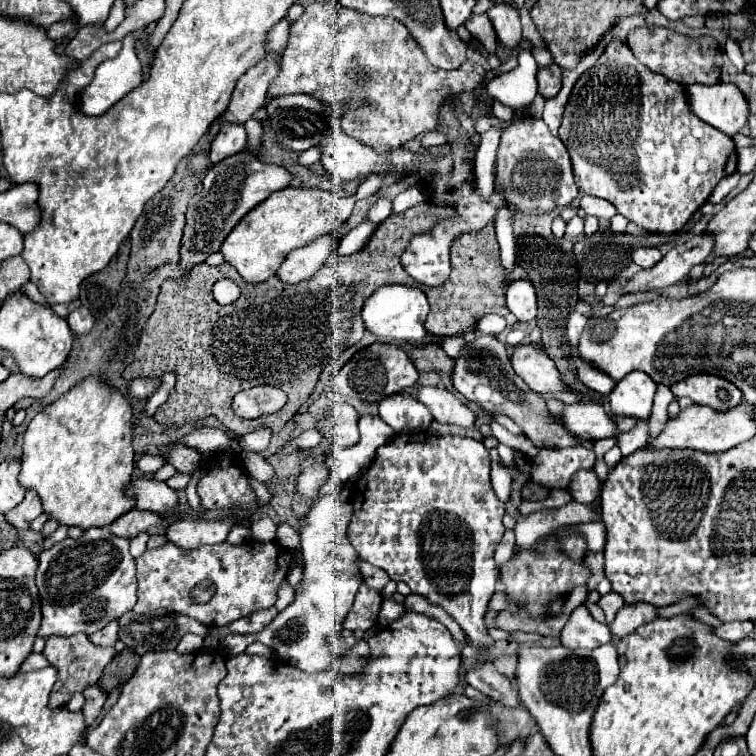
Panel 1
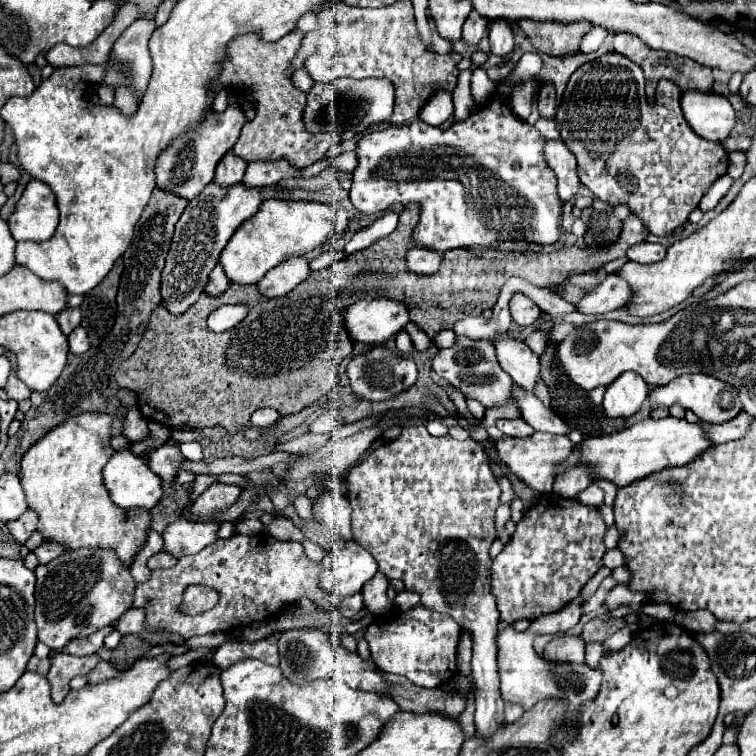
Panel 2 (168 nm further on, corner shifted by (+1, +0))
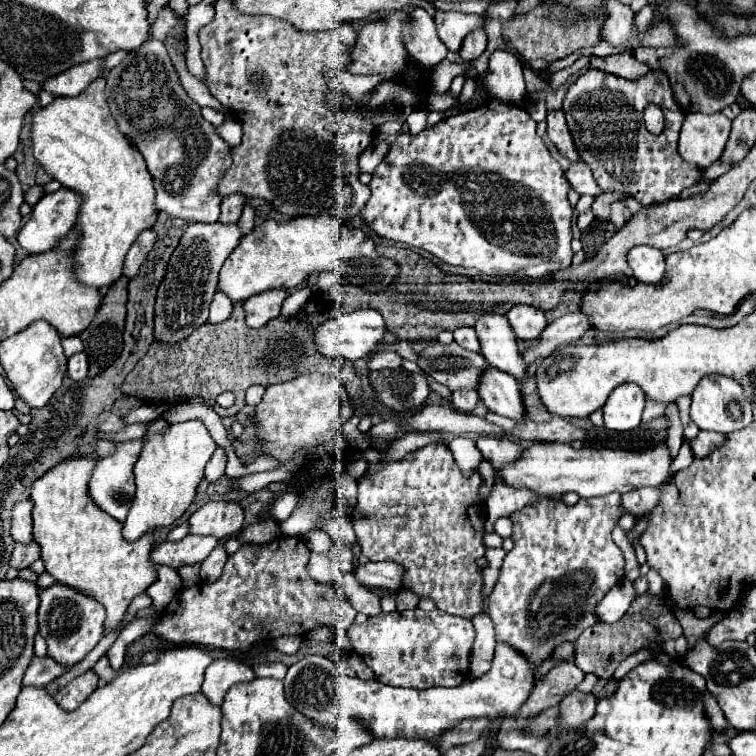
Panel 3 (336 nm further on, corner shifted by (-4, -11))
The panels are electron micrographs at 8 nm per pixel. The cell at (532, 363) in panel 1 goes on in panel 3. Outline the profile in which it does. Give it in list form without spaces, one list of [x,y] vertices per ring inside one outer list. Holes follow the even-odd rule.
[[[497,313],[481,315],[475,323],[475,331],[481,343],[481,355],[487,359],[487,363],[501,371],[507,371],[515,379],[525,377],[527,367],[523,367],[515,333],[511,331],[511,325],[507,323],[505,315]]]

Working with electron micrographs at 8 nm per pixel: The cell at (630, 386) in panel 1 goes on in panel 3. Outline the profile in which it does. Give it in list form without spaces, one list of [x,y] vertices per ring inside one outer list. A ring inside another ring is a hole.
[[[623,383],[623,387],[617,387],[603,405],[605,427],[617,433],[635,429],[641,423],[643,405],[645,395],[641,387],[635,387],[635,383]]]

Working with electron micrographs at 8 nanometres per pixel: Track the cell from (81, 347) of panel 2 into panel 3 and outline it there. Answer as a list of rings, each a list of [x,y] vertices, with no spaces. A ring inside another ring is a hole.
[[[77,353],[77,355],[69,357],[67,375],[77,381],[83,381],[87,377],[87,355],[85,353]]]

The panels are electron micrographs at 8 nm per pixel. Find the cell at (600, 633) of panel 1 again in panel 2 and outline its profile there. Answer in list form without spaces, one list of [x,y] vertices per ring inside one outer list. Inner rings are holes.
[[[560,634],[550,644],[546,644],[544,650],[546,660],[576,660],[582,662],[586,656],[586,642],[580,634],[570,636],[570,634]]]

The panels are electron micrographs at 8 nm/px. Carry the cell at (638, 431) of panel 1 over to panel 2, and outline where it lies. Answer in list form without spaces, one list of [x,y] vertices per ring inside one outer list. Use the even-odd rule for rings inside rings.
[[[682,374],[664,386],[654,386],[648,392],[648,402],[650,406],[666,406],[666,408],[670,408],[672,404],[680,404],[682,408],[692,410],[702,422],[708,424],[724,424],[742,410],[738,390],[708,374]]]

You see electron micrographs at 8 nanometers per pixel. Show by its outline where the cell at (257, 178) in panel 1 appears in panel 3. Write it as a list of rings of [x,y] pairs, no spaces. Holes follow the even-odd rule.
[[[195,223],[189,225],[181,237],[181,243],[173,251],[167,273],[157,289],[155,301],[155,327],[153,337],[161,343],[177,343],[189,337],[197,327],[207,323],[209,305],[217,289],[217,275],[225,259],[239,245],[239,227],[223,227],[223,223]]]

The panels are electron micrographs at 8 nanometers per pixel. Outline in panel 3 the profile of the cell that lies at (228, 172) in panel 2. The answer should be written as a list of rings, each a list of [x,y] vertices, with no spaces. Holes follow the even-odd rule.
[[[227,195],[221,203],[221,217],[219,217],[219,223],[237,223],[241,213],[243,213],[243,201],[245,201],[245,195]]]

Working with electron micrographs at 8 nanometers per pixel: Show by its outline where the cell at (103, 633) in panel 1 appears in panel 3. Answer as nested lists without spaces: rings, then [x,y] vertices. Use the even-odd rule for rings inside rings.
[[[33,657],[25,675],[23,675],[23,685],[37,685],[37,687],[47,687],[55,677],[63,675],[63,667],[57,667],[53,659],[47,657]]]

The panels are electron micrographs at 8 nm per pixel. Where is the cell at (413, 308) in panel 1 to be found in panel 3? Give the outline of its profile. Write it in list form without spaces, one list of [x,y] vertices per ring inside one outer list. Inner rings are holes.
[[[357,309],[349,315],[341,315],[335,319],[325,321],[323,325],[315,327],[315,345],[317,351],[323,357],[331,357],[331,359],[363,359],[369,353],[377,351],[383,347],[383,335],[387,333],[385,325],[383,325],[383,317],[373,311],[373,309]]]

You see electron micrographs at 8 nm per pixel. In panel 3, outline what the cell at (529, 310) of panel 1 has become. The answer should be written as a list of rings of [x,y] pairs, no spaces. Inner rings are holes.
[[[513,305],[507,311],[507,319],[515,331],[515,337],[523,339],[523,341],[537,339],[541,335],[543,327],[547,325],[545,313],[531,305]]]

